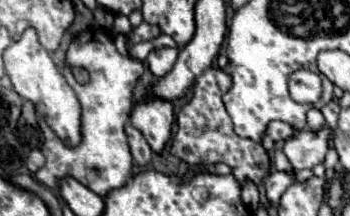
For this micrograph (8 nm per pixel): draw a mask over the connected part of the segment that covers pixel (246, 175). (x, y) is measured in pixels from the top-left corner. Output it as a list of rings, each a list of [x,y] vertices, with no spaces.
[[[215,67],[207,69],[201,77],[197,77],[197,81],[193,81],[193,97],[177,115],[177,133],[171,139],[171,155],[193,167],[225,163],[231,167],[231,173],[239,185],[245,185],[247,181],[261,185],[269,175],[271,159],[261,143],[237,137],[237,133],[233,133],[233,123],[229,121],[229,113],[225,111],[221,99],[229,91],[229,85],[233,85],[233,81],[229,81],[229,73]]]

